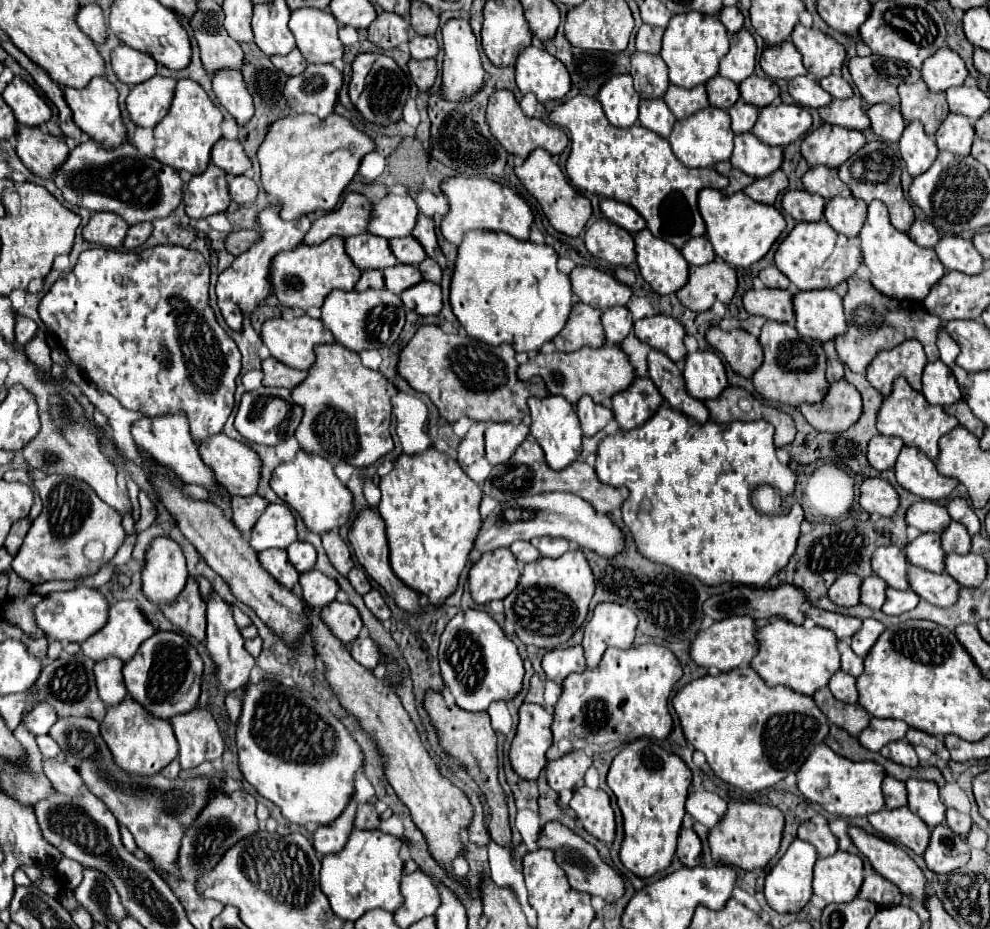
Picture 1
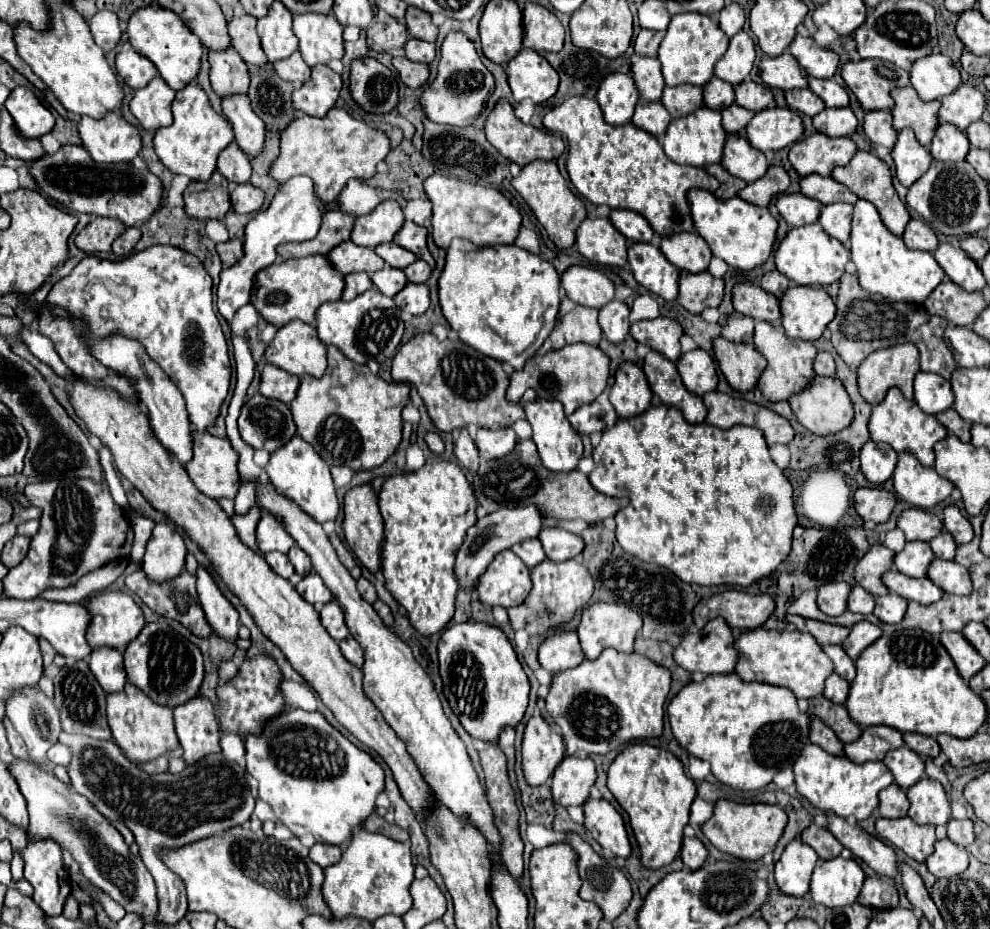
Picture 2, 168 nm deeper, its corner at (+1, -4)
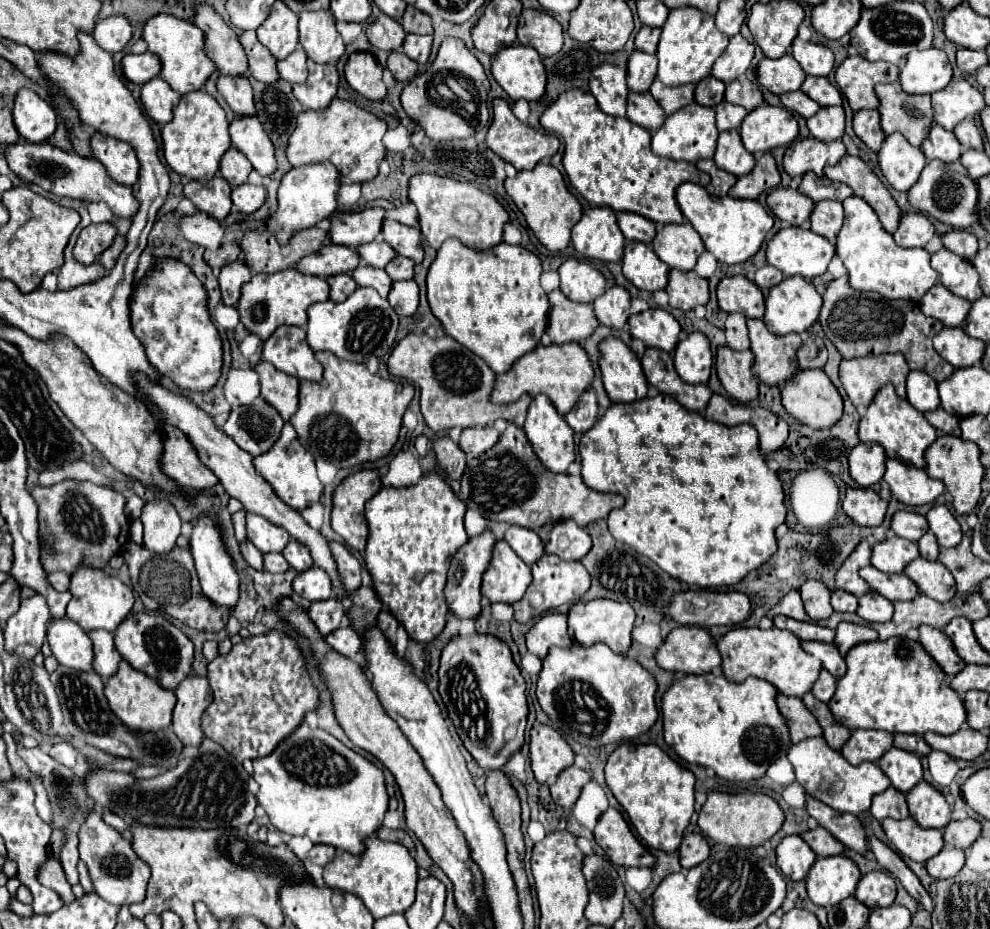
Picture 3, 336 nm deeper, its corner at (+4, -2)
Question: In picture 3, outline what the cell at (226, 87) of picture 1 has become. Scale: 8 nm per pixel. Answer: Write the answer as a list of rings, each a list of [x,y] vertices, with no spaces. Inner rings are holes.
[[[253,115],[235,117],[231,121],[231,141],[235,143],[237,149],[243,151],[243,155],[261,175],[271,175],[277,169],[273,143],[257,117]]]

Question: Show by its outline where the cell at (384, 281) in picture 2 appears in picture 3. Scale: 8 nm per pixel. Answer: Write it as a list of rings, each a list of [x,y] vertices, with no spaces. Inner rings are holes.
[[[359,265],[355,271],[353,271],[353,279],[359,283],[359,285],[365,285],[365,287],[373,287],[379,291],[381,297],[387,297],[387,293],[391,291],[391,277],[385,273],[385,269],[377,269],[377,267],[371,267],[371,265]]]

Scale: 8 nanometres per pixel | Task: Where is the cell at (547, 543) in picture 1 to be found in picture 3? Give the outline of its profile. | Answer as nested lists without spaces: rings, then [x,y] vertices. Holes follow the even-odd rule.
[[[557,521],[537,531],[545,543],[545,551],[565,561],[579,561],[591,549],[589,533],[573,521]]]

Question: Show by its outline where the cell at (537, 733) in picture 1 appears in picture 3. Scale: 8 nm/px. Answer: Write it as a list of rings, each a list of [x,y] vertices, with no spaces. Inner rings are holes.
[[[535,723],[529,733],[529,759],[535,781],[551,783],[557,775],[573,765],[573,751],[569,743],[549,725]]]

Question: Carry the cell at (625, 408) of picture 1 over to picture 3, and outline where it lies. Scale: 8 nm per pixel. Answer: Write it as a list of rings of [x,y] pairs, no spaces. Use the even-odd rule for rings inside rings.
[[[607,337],[599,343],[599,351],[603,385],[613,403],[633,403],[647,397],[649,383],[641,371],[639,357],[623,341]]]

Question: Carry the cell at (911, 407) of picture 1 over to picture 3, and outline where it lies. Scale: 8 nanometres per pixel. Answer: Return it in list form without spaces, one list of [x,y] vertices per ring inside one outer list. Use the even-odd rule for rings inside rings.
[[[885,385],[879,389],[879,393],[875,395],[873,403],[869,405],[867,413],[863,415],[863,419],[859,423],[859,439],[879,443],[885,449],[887,457],[891,457],[891,459],[895,455],[897,459],[901,459],[905,463],[925,469],[927,461],[925,461],[923,453],[937,439],[937,429],[931,423],[927,423],[923,413],[917,411],[907,399],[897,397],[893,385]]]

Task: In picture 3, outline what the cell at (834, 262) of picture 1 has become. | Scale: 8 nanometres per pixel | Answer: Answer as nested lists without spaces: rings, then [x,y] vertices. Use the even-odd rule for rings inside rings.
[[[785,227],[767,243],[767,261],[787,277],[793,275],[801,275],[805,279],[819,277],[827,271],[827,265],[833,259],[833,255],[835,255],[835,247],[827,239],[803,227]]]

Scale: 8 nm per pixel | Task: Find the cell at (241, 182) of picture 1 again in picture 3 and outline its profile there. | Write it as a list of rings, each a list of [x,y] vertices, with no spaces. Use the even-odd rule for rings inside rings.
[[[243,183],[239,187],[233,189],[231,193],[231,199],[235,203],[235,207],[241,211],[241,213],[253,213],[257,211],[263,201],[265,201],[265,189],[261,185],[249,185],[249,183]]]

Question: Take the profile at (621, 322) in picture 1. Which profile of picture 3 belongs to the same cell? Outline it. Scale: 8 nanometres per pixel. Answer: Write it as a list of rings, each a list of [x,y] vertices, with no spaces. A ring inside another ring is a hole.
[[[615,285],[607,289],[605,295],[595,299],[593,309],[601,325],[611,327],[611,329],[623,329],[623,325],[629,319],[629,305],[631,305],[629,291],[625,287]]]

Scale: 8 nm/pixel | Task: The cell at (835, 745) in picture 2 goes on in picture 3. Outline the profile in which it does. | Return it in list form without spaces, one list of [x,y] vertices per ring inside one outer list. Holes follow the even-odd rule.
[[[779,695],[777,705],[781,715],[785,715],[789,723],[793,743],[799,743],[809,737],[821,737],[821,725],[817,723],[817,719],[813,719],[813,715],[809,713],[809,709],[803,705],[799,697]]]

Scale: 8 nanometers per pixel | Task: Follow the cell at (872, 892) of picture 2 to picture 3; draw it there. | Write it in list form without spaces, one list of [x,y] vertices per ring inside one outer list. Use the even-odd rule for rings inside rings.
[[[873,871],[861,877],[855,889],[855,897],[869,909],[889,907],[895,901],[895,881],[883,871]]]

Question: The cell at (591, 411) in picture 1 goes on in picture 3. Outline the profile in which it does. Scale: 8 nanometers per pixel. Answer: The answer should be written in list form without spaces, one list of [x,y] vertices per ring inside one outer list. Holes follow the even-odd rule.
[[[589,389],[587,395],[581,395],[581,399],[575,403],[575,407],[565,415],[565,421],[569,423],[569,427],[577,433],[585,433],[589,431],[595,421],[597,421],[597,397],[595,393]]]

